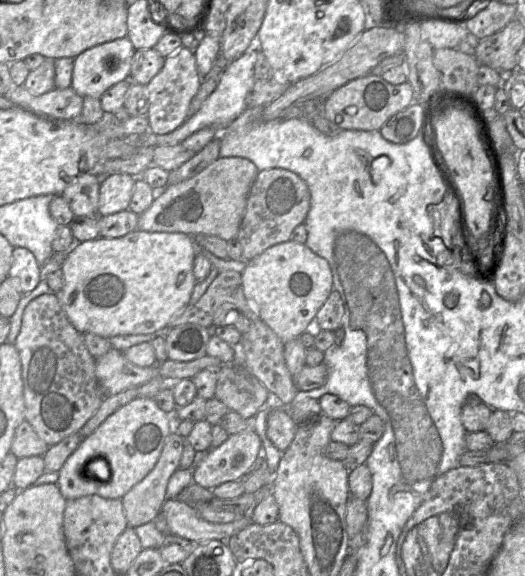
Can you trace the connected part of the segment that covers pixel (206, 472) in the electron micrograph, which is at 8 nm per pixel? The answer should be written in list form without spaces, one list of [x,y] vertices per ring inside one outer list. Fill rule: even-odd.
[[[252,428],[229,435],[220,446],[208,450],[207,456],[192,471],[193,483],[206,489],[214,489],[223,483],[239,480],[254,463],[260,447],[261,440]]]

